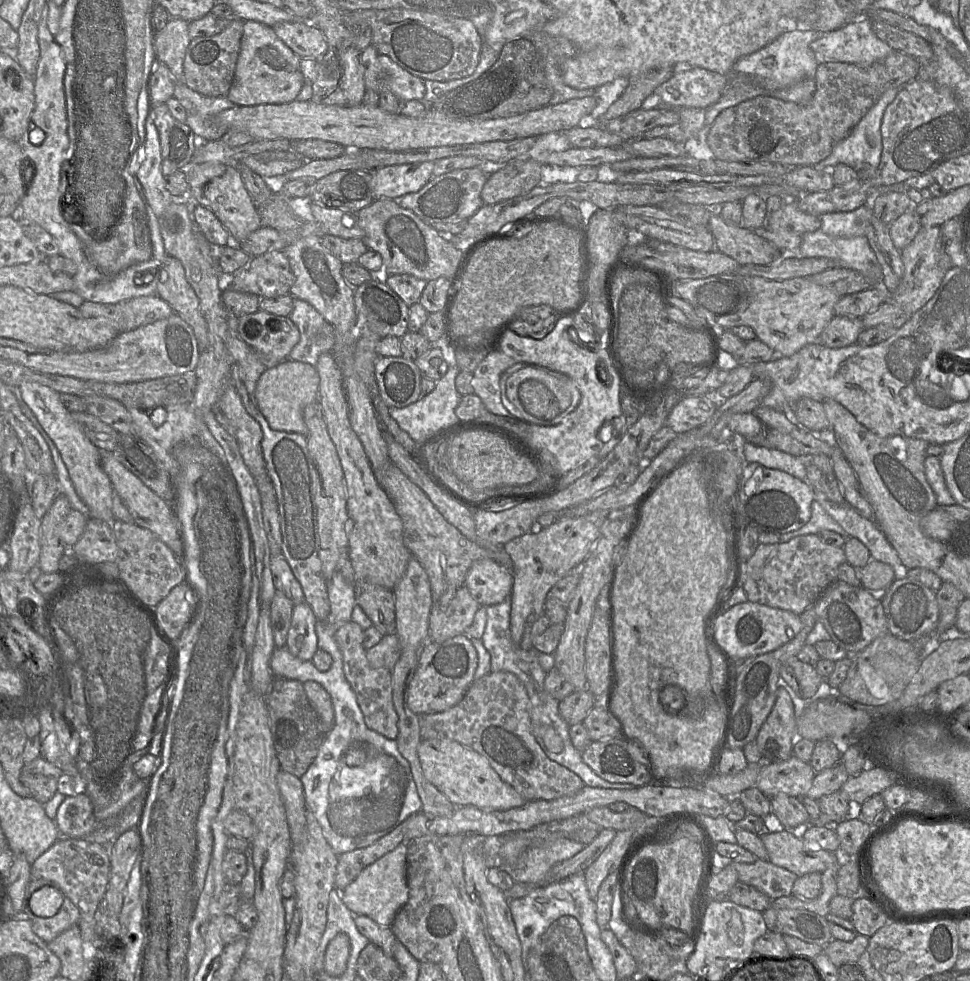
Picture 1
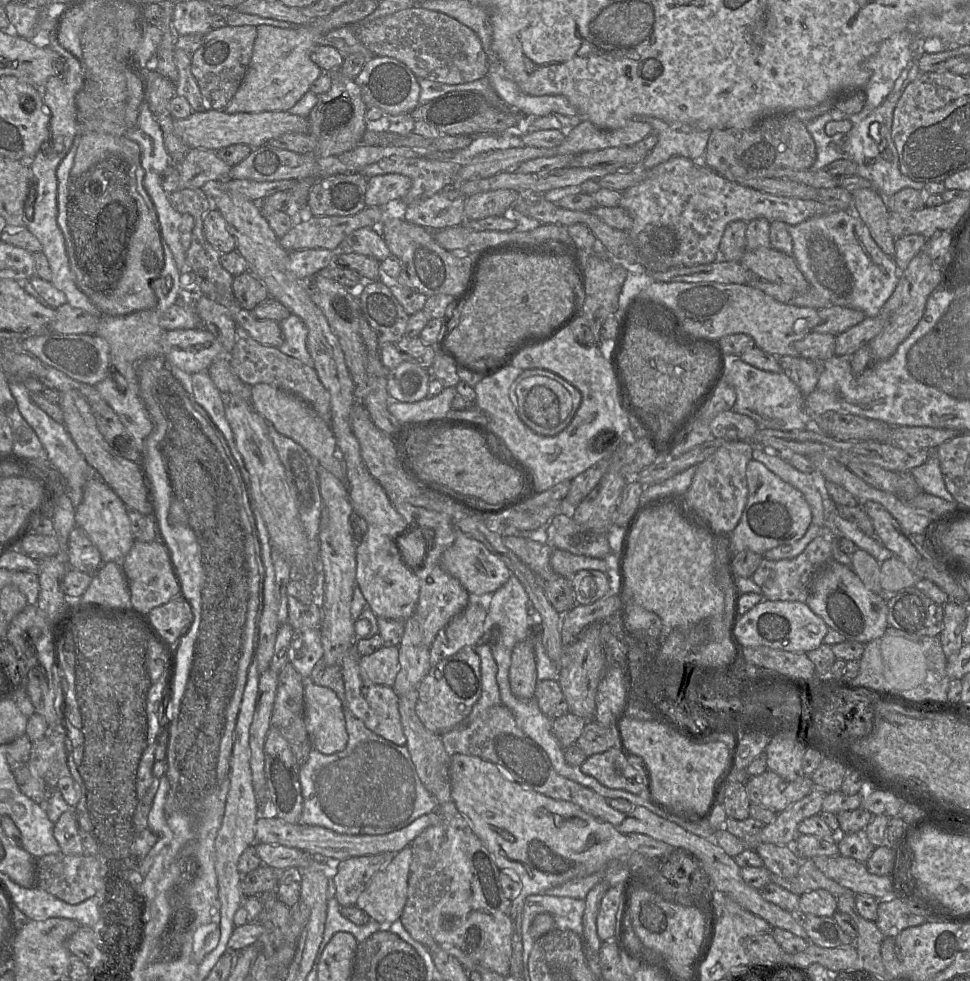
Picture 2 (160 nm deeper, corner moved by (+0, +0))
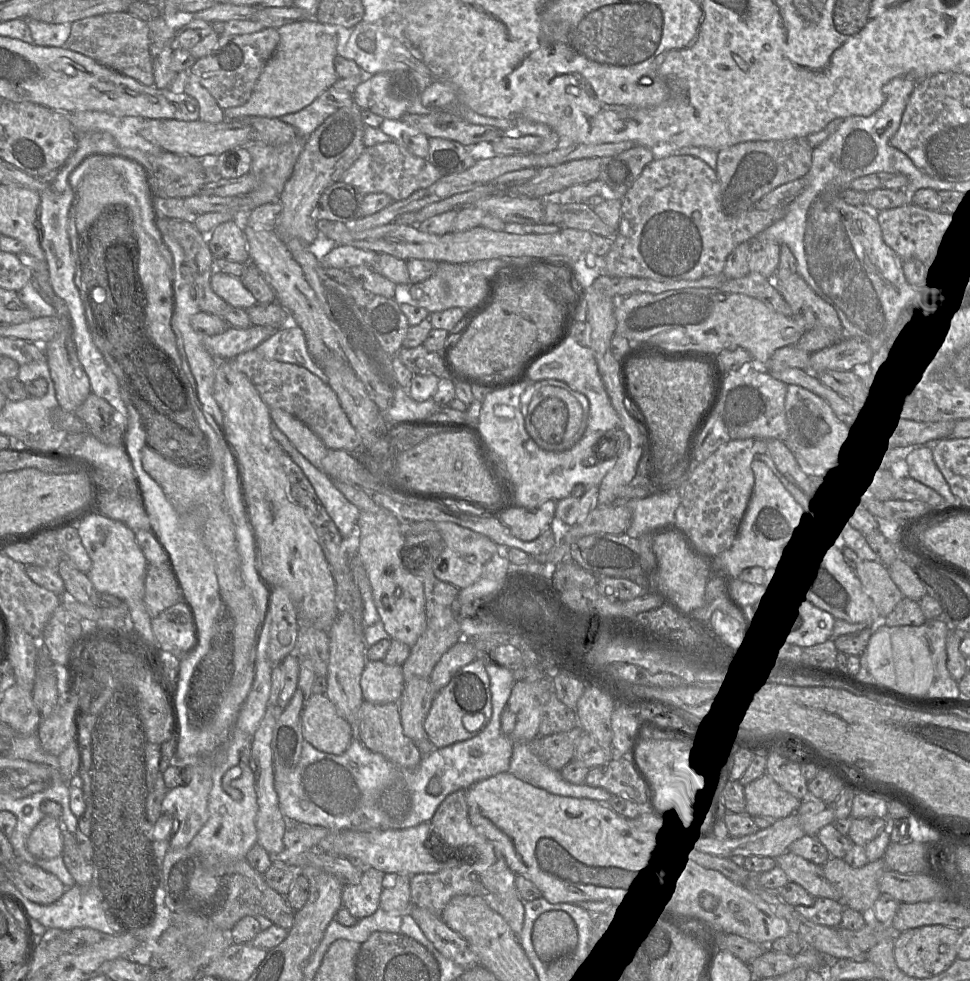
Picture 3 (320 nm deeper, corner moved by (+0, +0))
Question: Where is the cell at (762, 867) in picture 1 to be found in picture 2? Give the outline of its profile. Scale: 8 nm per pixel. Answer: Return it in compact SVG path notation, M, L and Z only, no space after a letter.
M811 859L803 860L802 866L799 868L796 876L783 878L771 874L771 882L799 896L805 892L824 889L830 892L835 898L838 898L846 893L846 891L850 891L826 877Z

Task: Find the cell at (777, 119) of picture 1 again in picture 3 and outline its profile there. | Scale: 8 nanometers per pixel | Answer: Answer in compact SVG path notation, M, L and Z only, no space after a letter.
M806 138L787 140L747 141L717 151L715 169L720 185L723 213L738 216L753 208L765 195L785 183L808 173L813 149Z

